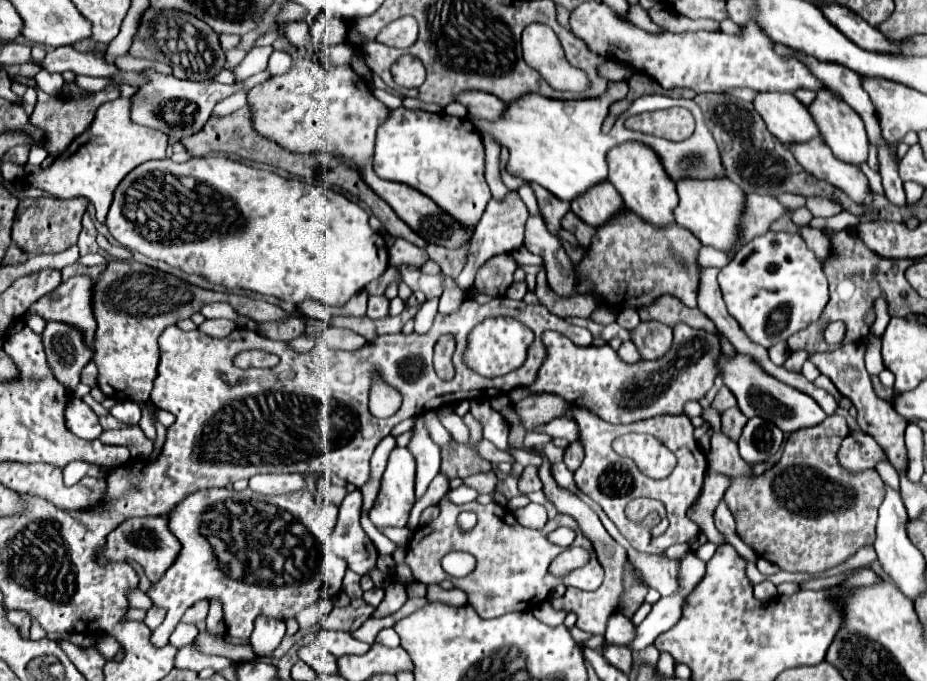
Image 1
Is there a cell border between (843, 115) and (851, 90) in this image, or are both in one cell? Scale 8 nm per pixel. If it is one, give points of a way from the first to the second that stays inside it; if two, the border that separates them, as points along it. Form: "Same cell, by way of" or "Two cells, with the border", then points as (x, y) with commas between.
Two cells, with the border (826, 87), (832, 93), (841, 97), (842, 101), (846, 102), (846, 105), (856, 110), (857, 114), (861, 115), (870, 144)

